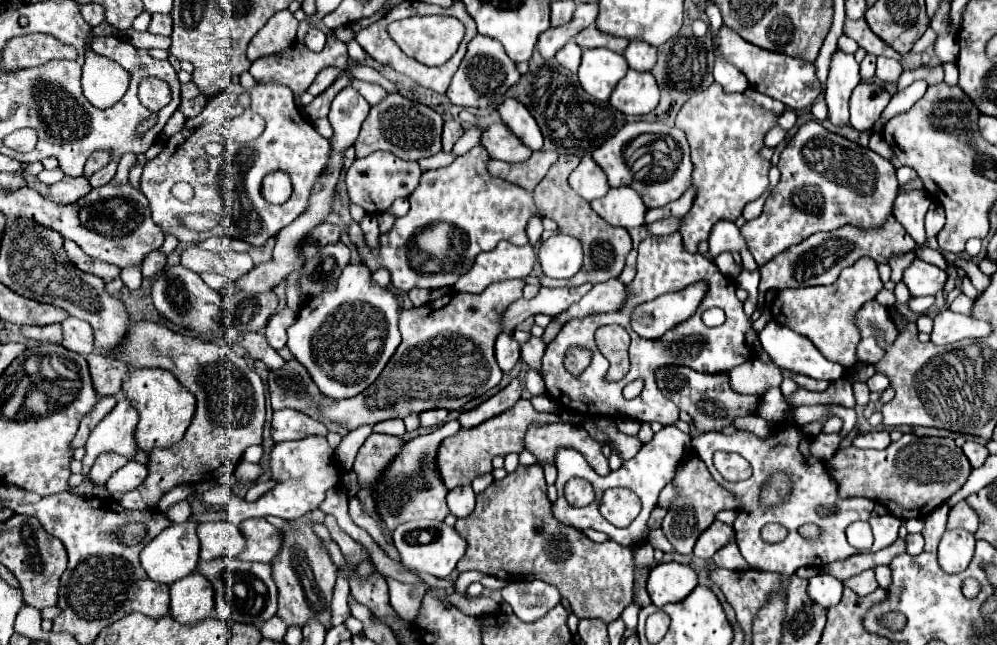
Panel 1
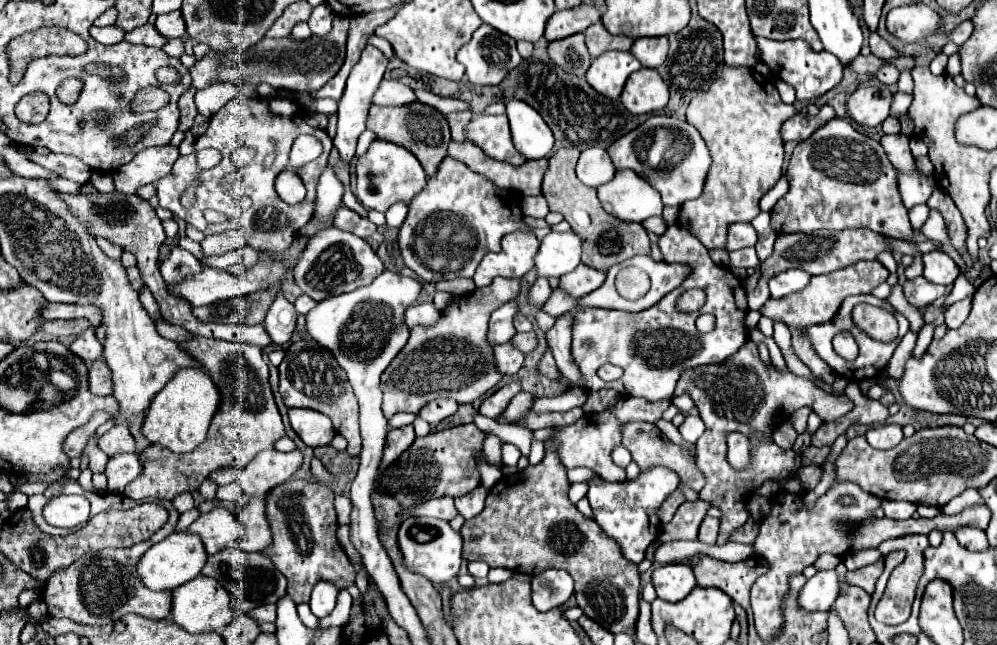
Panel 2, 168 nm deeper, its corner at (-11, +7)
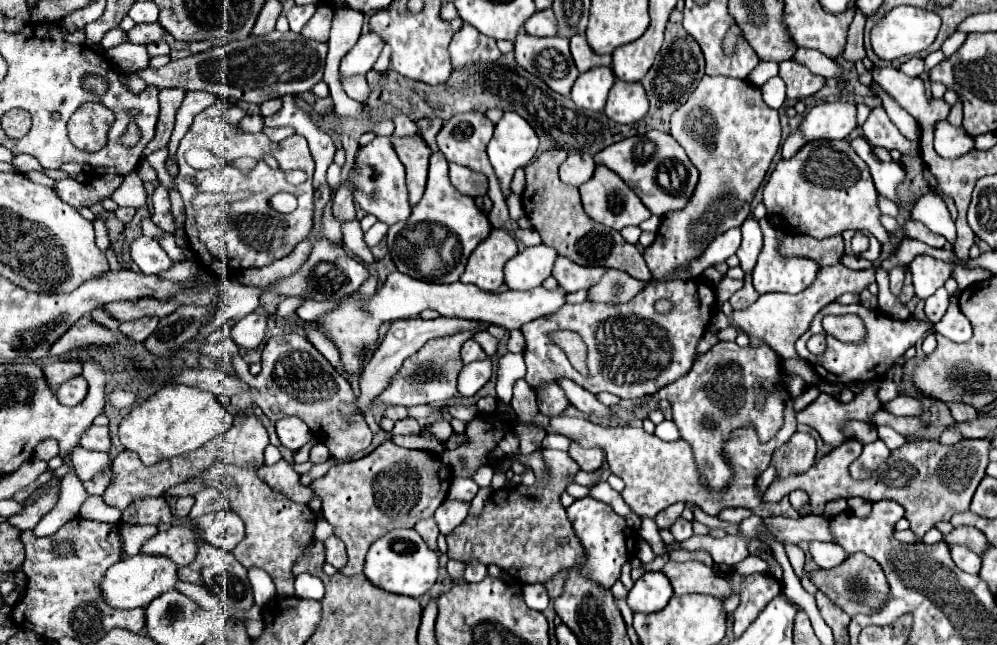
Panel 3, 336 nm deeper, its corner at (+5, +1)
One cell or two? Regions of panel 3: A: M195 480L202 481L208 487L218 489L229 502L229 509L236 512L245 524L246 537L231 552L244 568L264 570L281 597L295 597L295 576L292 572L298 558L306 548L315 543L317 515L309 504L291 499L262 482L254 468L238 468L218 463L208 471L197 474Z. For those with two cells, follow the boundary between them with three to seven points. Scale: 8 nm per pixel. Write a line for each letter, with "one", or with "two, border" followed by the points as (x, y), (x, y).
A: one

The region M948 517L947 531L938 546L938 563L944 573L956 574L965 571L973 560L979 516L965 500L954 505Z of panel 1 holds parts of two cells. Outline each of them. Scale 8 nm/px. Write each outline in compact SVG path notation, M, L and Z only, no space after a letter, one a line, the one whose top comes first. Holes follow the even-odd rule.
M966 500L954 505L949 512L947 530L965 529L966 532L976 533L979 526L979 516L974 512Z
M951 529L943 533L938 546L938 563L944 573L965 571L971 564L976 548L974 534L965 529Z

